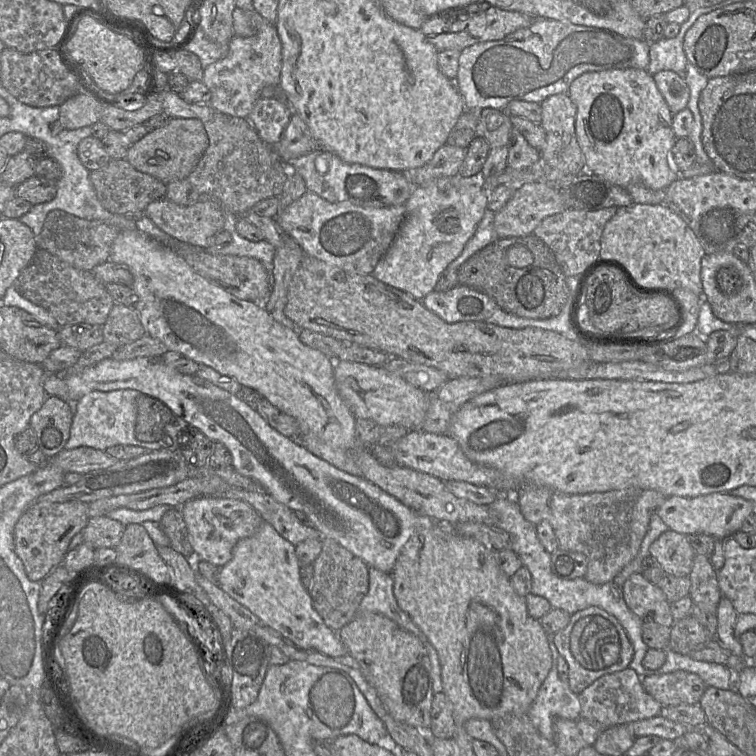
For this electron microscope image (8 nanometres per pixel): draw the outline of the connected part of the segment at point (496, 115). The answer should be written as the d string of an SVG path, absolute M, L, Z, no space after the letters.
M493 108L480 111L478 135L484 137L491 148L508 146L512 128L510 116L505 111Z

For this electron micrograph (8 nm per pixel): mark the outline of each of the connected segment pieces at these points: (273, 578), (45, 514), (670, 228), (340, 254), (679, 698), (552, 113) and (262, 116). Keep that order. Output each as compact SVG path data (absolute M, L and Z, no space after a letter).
M263 521L252 536L235 544L232 559L219 569L217 585L299 648L316 650L329 657L343 656L347 649L338 632L324 623L313 607L309 591L302 584L295 546Z
M71 500L66 502L35 502L24 512L14 527L14 546L29 580L41 582L58 565L69 550L73 536L83 530L89 520L88 503Z
M633 203L619 207L601 237L601 258L624 264L643 287L671 293L685 288L703 296L701 261L705 254L694 231L666 205Z
M307 191L281 210L275 219L281 229L297 241L306 255L352 273L371 275L377 263L392 245L403 221L405 210L405 204L384 208L365 208L349 202L333 203Z
M678 670L641 677L645 691L663 707L698 704L707 688L694 673Z
M568 93L549 96L541 103L540 125L546 133L546 142L540 151L541 160L564 174L578 174L586 170L586 160L577 140L577 108Z
M260 97L247 119L259 137L271 147L279 142L292 116L291 107L277 98Z

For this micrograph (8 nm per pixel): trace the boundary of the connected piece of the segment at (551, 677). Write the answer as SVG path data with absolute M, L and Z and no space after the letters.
M557 660L543 681L527 714L538 732L553 741L553 722L558 718L576 720L580 717L581 705L578 694L571 691L568 682L560 679Z

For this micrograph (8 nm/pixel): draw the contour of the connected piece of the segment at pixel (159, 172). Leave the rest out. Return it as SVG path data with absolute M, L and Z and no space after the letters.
M170 118L158 128L128 147L126 159L138 171L149 174L165 184L185 179L195 168L209 144L204 124L197 118Z

